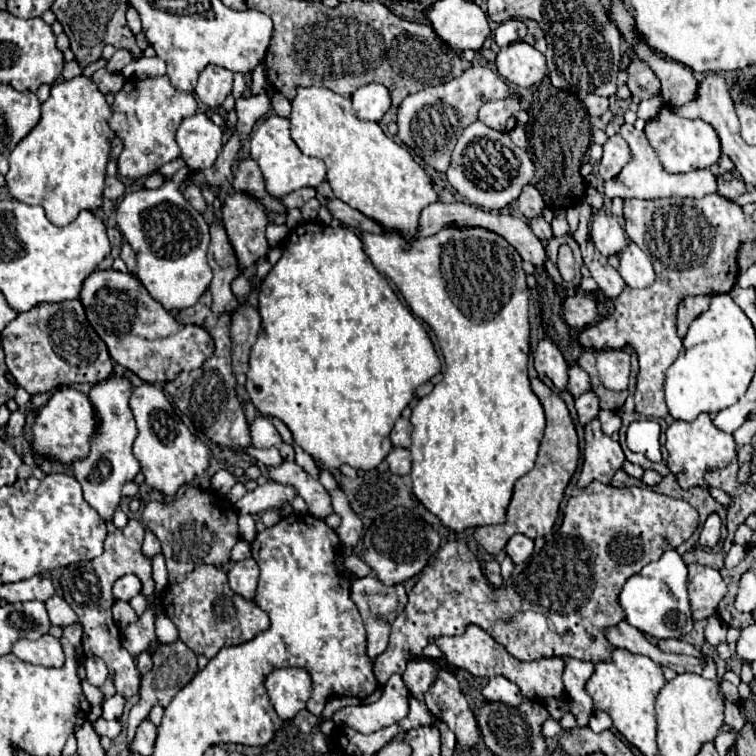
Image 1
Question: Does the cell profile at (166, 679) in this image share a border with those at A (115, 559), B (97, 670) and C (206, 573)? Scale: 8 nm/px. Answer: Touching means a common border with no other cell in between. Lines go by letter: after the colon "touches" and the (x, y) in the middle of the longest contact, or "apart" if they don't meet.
A: touches (139, 684)
B: apart
C: touches (188, 646)

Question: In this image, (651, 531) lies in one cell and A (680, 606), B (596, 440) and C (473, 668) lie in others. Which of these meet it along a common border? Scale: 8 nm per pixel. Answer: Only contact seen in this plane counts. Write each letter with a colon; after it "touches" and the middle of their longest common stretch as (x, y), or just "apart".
A: touches (633, 575)
B: touches (593, 481)
C: touches (496, 641)

